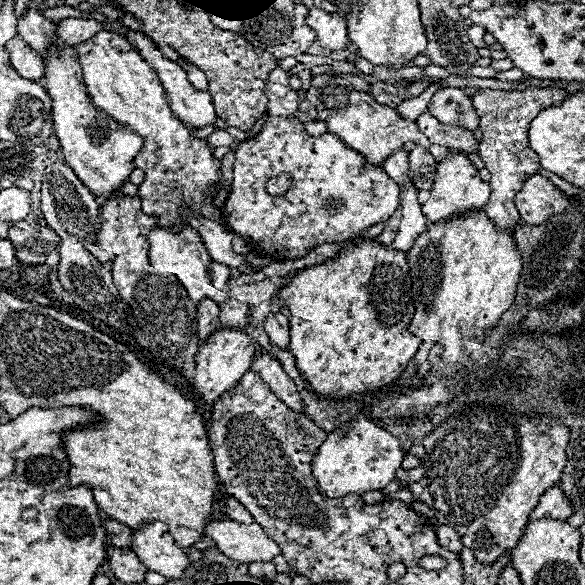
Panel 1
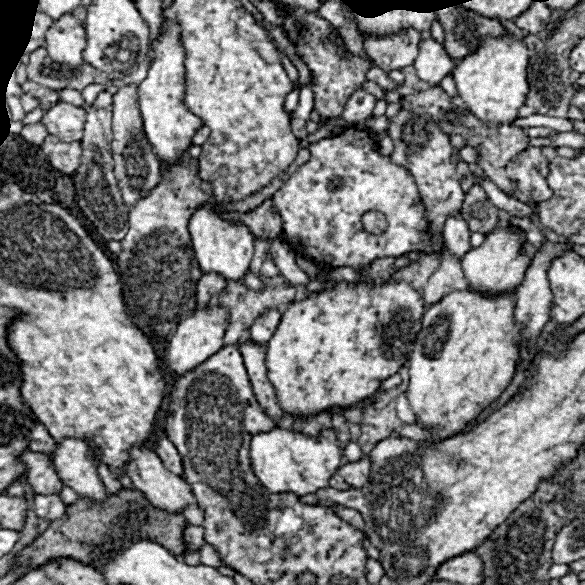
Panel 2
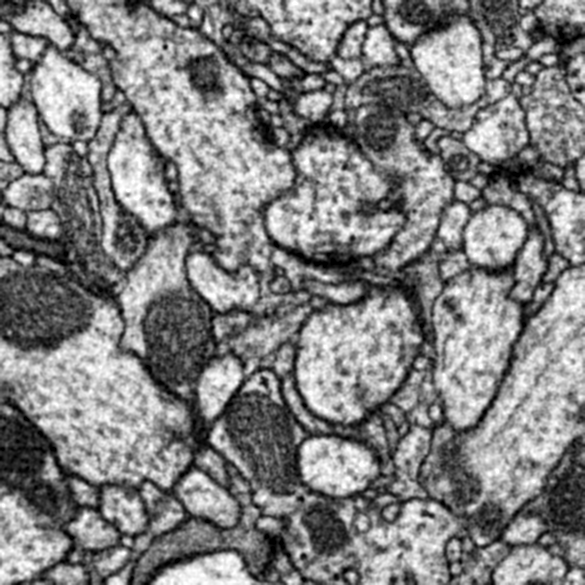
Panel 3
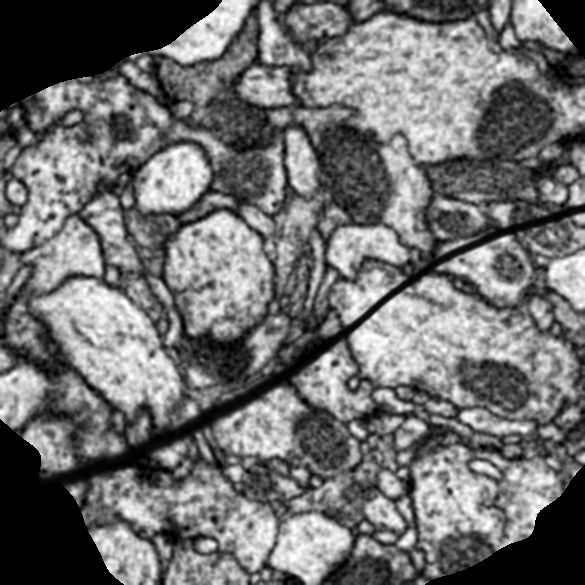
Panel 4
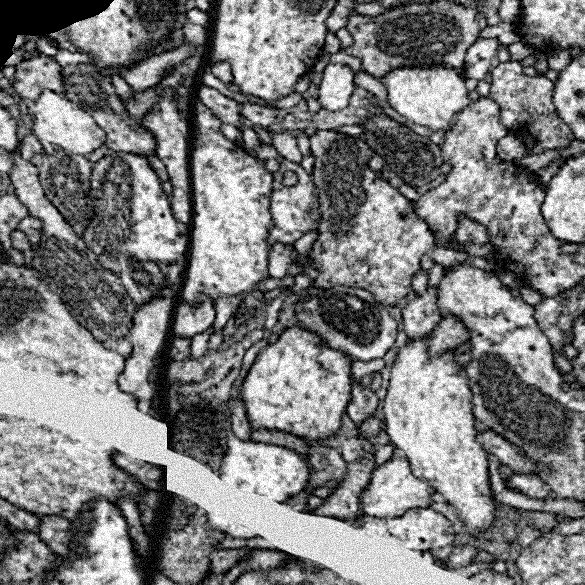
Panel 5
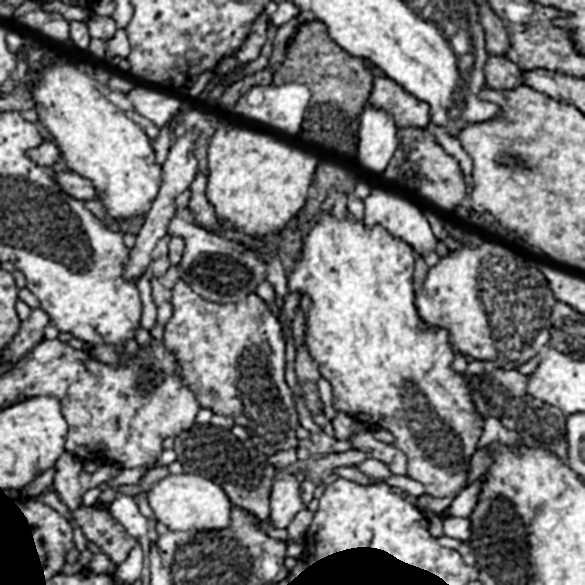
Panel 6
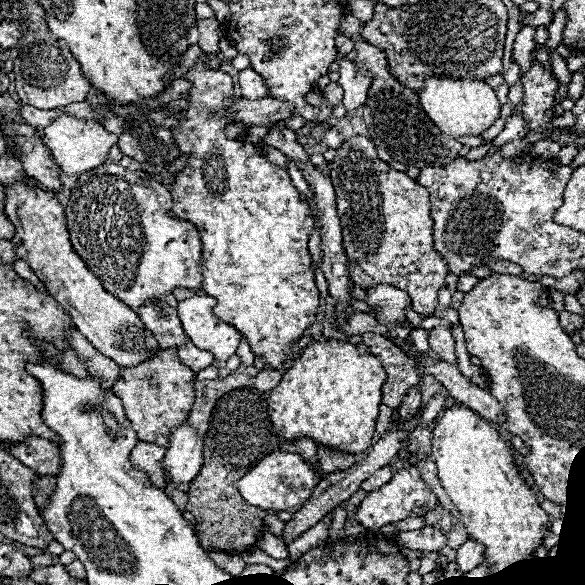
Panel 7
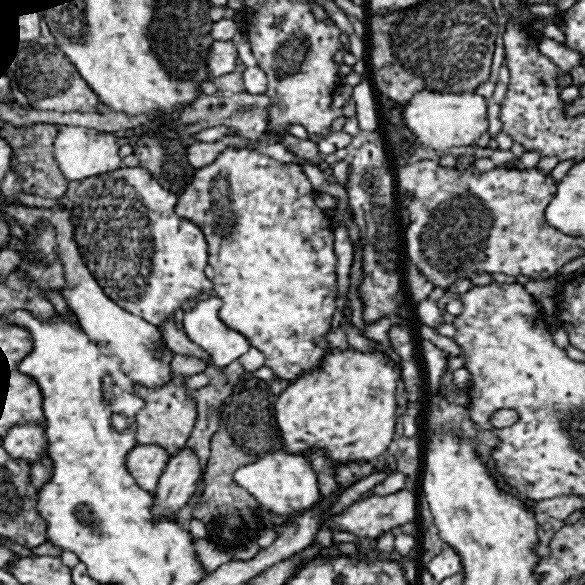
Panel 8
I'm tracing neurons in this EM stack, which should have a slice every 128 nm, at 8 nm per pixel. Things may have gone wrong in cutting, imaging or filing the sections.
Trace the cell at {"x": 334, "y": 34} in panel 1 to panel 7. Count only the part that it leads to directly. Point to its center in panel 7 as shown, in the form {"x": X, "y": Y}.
{"x": 357, "y": 84}

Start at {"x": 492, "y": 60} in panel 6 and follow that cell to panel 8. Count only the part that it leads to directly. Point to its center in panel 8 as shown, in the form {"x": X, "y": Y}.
{"x": 28, "y": 443}

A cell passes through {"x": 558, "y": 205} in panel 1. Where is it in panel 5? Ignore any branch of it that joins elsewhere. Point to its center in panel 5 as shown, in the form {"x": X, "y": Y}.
{"x": 507, "y": 201}

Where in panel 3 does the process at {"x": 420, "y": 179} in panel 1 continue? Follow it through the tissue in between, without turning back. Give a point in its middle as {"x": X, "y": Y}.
{"x": 461, "y": 164}

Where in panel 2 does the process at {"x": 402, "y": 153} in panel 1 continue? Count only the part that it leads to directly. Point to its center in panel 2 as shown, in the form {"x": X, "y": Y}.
{"x": 457, "y": 235}

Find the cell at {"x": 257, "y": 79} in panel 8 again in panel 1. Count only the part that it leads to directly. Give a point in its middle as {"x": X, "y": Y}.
{"x": 284, "y": 102}

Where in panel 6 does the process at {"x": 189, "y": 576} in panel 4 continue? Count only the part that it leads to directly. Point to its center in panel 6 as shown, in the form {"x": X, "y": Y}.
{"x": 96, "y": 525}

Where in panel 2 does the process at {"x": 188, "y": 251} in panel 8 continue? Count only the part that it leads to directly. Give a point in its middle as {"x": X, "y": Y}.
{"x": 170, "y": 128}

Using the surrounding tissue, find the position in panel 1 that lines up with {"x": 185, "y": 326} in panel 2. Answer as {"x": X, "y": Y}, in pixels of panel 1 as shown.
{"x": 202, "y": 372}

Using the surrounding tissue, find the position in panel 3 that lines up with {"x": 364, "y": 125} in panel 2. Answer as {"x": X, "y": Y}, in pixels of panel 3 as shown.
{"x": 330, "y": 116}

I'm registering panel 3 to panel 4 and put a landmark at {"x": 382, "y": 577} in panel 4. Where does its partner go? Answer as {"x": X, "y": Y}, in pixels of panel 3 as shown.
{"x": 418, "y": 10}

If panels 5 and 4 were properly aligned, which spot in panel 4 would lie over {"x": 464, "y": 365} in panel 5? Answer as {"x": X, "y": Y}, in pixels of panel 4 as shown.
{"x": 112, "y": 391}

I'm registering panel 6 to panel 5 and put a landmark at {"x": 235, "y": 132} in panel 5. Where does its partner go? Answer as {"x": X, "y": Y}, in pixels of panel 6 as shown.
{"x": 375, "y": 440}

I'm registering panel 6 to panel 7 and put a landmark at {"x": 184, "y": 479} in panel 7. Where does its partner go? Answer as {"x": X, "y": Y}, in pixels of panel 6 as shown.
{"x": 371, "y": 94}

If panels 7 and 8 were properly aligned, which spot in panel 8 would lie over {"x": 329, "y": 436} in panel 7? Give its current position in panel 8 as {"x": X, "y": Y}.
{"x": 343, "y": 435}

